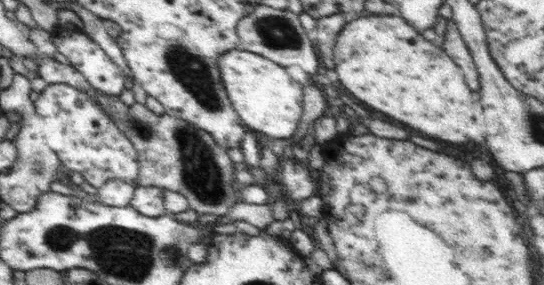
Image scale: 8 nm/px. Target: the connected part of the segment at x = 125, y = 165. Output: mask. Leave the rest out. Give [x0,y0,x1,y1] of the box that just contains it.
[35,83,139,188]

